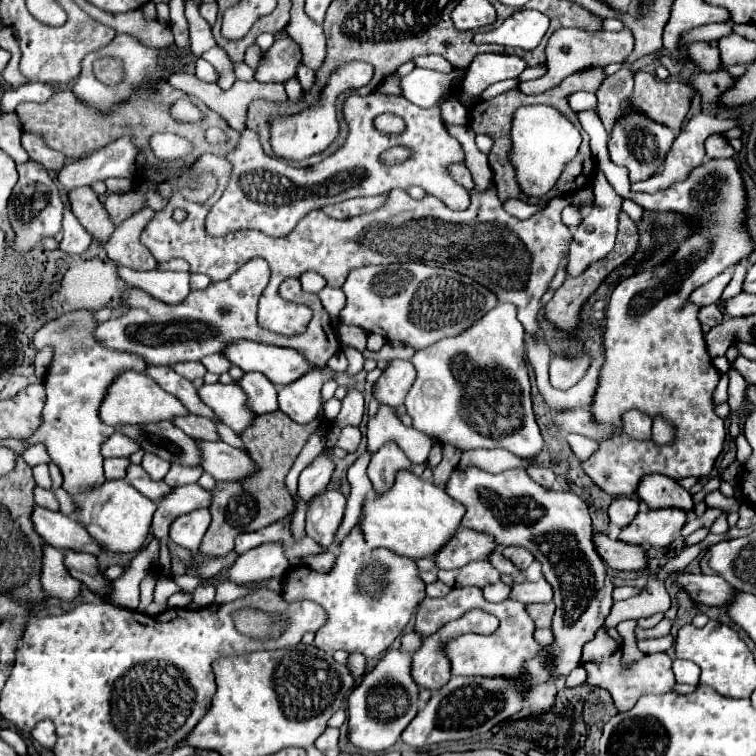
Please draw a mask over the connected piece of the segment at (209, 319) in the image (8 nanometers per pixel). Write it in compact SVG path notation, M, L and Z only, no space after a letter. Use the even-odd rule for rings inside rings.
M253 259L247 265L243 265L235 275L221 283L211 283L203 291L191 291L183 303L167 305L159 299L151 297L149 293L143 293L137 287L129 287L123 291L123 313L97 325L93 331L95 341L107 349L133 353L145 359L151 365L173 365L179 361L199 361L205 355L219 353L225 343L235 339L251 339L267 345L279 345L279 347L291 347L299 349L303 357L315 365L325 367L327 361L341 349L337 345L335 331L331 327L331 319L327 317L327 311L323 309L317 295L305 293L301 289L299 279L287 279L281 285L281 297L285 301L303 303L309 309L313 309L313 319L303 335L285 337L271 331L265 331L257 325L257 301L263 295L263 289L269 283L269 267L263 259Z

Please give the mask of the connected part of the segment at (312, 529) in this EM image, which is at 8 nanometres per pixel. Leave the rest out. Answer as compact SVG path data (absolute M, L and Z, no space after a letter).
M333 489L315 495L307 509L307 537L317 541L321 547L329 547L343 519L345 501L345 495Z

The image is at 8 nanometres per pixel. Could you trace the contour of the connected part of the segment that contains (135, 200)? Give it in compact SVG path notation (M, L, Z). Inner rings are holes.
M139 189L131 193L109 193L105 199L105 209L113 223L119 225L123 219L143 209L143 193L139 193Z

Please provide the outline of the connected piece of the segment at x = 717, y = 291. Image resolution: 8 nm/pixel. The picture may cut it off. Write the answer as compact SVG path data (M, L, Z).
M723 271L721 275L713 277L713 281L705 283L705 285L703 285L703 287L699 287L699 289L695 289L695 291L691 293L689 301L691 301L691 303L695 303L697 307L705 307L705 305L717 303L717 301L719 301L719 297L721 297L721 293L723 293L723 289L729 285L731 277L733 277L733 275L731 275L731 271Z

